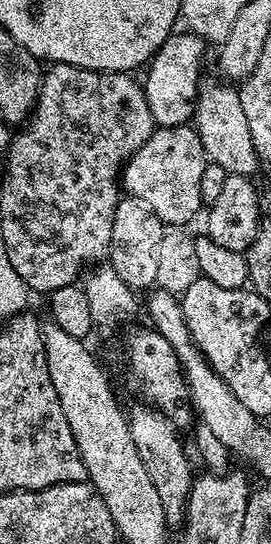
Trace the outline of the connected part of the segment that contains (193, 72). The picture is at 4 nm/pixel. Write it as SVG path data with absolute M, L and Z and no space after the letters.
M174 33L167 41L163 41L144 72L143 86L147 105L151 105L151 117L157 127L179 127L188 124L195 115L197 93L203 82L201 58L205 55L207 44L198 35L184 34Z

